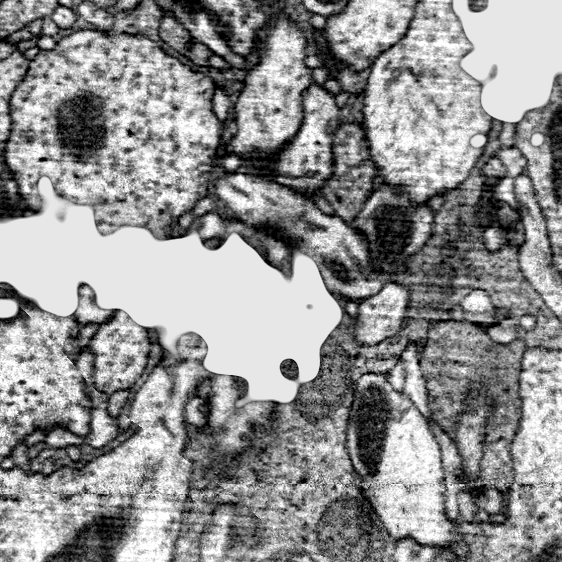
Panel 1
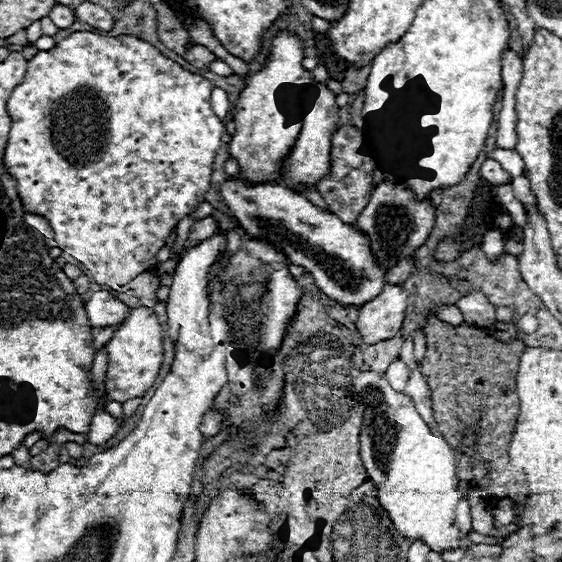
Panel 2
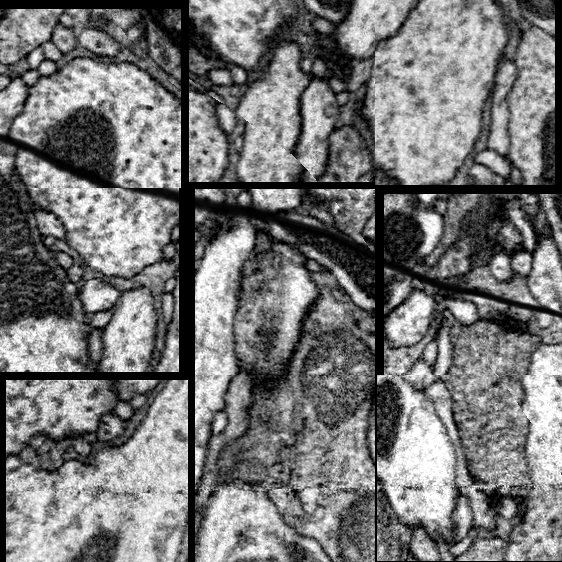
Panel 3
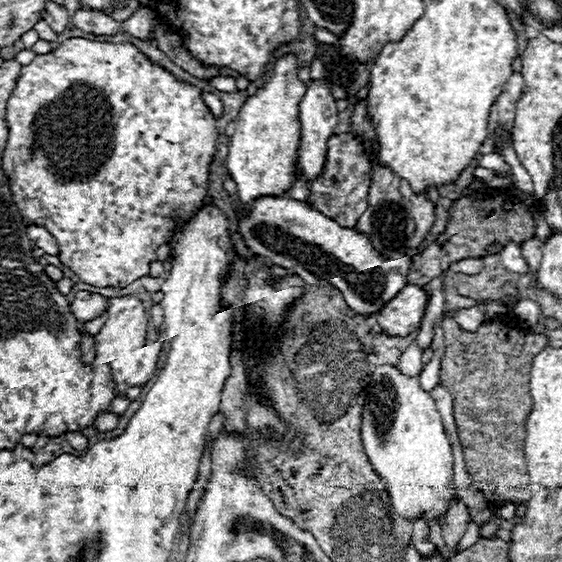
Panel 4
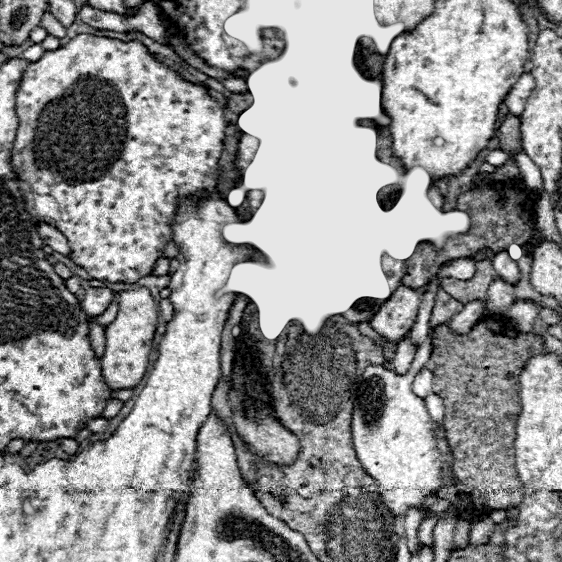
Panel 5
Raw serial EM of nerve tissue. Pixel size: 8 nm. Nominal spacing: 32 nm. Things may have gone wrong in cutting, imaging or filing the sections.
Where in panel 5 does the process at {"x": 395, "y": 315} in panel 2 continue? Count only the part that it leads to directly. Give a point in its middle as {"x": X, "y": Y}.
{"x": 395, "y": 321}

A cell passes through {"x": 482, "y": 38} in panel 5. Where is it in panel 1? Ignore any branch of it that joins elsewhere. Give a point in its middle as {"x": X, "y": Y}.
{"x": 428, "y": 114}

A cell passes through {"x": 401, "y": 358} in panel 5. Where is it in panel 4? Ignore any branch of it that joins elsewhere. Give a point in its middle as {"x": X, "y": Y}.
{"x": 410, "y": 362}

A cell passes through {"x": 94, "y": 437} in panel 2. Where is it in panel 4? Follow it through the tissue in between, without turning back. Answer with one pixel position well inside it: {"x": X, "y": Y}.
{"x": 105, "y": 422}

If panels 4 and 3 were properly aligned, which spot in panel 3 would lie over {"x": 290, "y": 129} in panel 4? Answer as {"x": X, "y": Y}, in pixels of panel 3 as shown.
{"x": 290, "y": 125}

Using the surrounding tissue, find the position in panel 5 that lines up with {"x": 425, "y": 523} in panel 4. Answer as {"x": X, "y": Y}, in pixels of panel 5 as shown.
{"x": 416, "y": 527}

